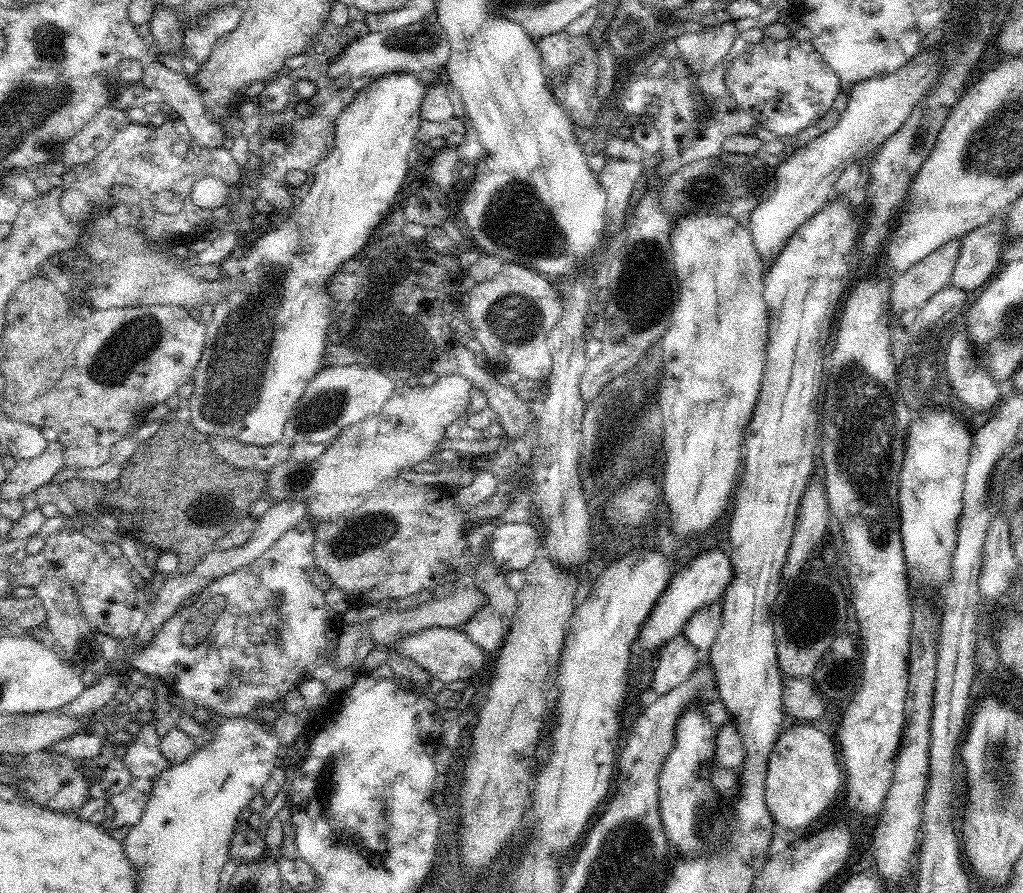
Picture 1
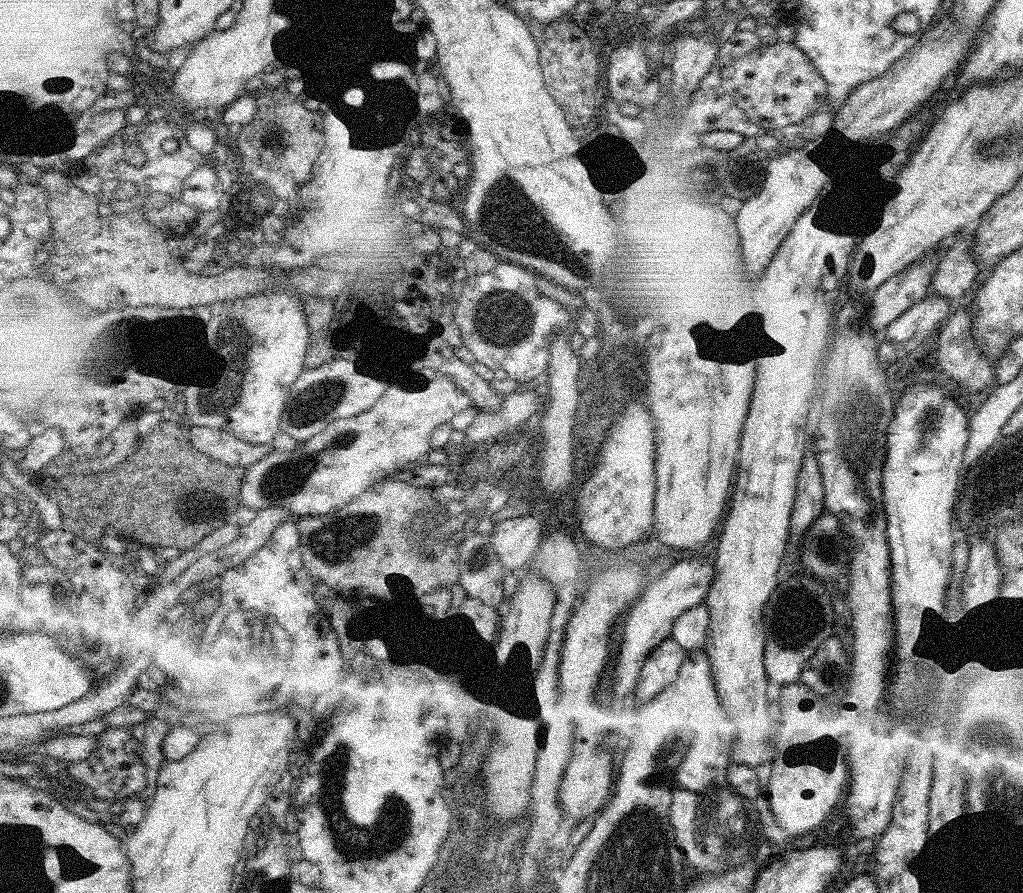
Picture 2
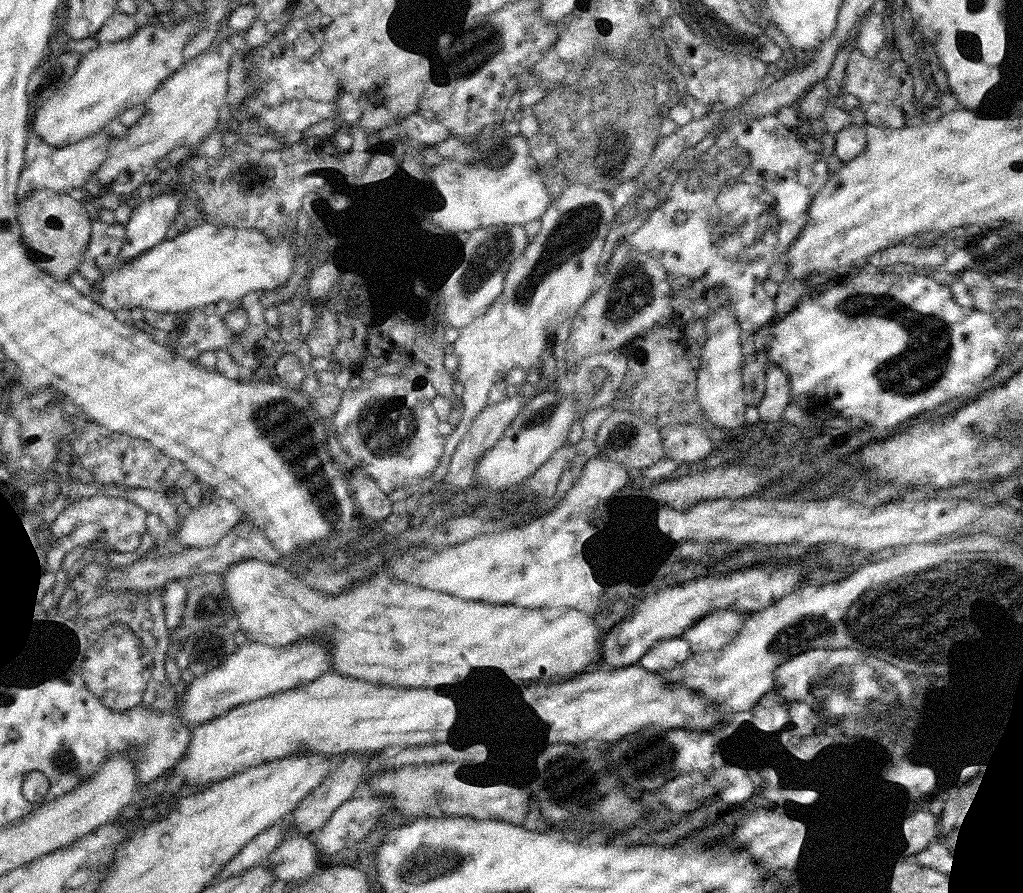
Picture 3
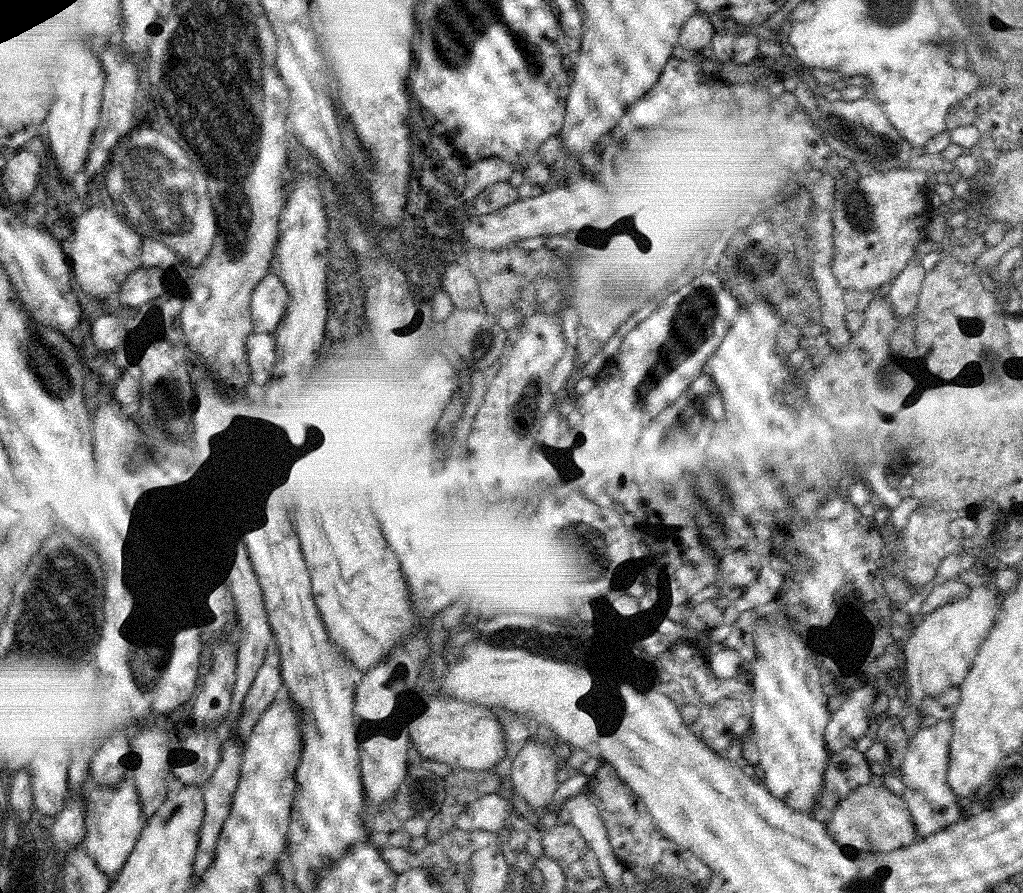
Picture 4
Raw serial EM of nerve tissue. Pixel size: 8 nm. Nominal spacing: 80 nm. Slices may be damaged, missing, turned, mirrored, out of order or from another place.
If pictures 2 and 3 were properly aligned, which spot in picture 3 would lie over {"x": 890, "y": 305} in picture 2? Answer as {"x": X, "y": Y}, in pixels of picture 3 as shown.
{"x": 317, "y": 811}

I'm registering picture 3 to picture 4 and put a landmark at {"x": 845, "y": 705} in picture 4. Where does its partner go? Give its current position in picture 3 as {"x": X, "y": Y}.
{"x": 166, "y": 215}

